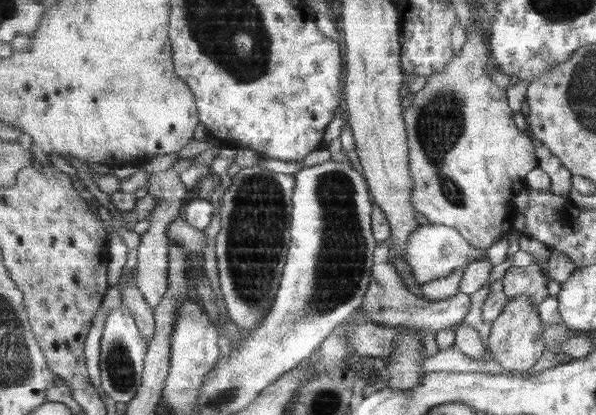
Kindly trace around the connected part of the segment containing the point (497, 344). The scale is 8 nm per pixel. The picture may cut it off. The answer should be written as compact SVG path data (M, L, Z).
M521 294L507 301L499 317L486 331L485 338L489 356L512 374L525 373L536 366L538 360L544 356L544 350L548 349L539 308L528 294Z

